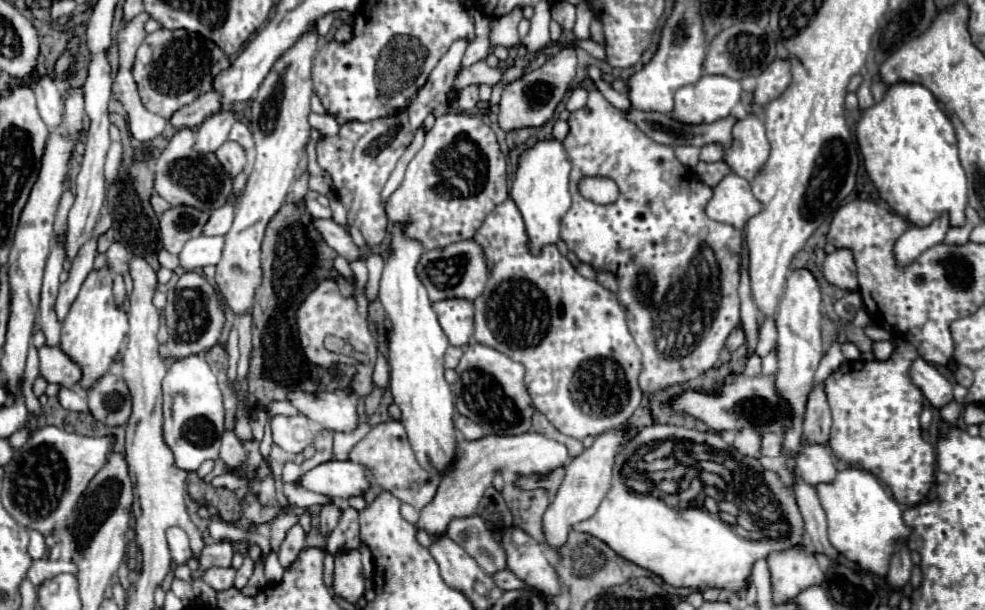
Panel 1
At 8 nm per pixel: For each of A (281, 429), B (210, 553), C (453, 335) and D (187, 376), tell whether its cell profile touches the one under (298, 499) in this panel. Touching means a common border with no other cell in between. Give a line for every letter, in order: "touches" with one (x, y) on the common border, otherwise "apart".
A: apart
B: apart
C: apart
D: apart

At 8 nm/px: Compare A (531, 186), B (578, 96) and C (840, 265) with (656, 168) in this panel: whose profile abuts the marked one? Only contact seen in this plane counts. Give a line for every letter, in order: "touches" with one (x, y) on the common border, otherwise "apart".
A: touches (569, 188)
B: touches (583, 106)
C: apart

